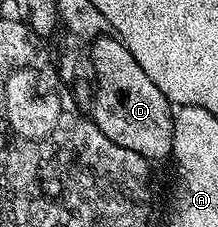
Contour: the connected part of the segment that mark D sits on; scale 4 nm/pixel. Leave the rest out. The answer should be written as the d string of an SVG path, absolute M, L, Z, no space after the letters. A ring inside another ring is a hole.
M99 36L90 42L89 47L91 47L91 69L95 72L95 81L93 80L95 126L105 135L109 135L109 139L113 139L117 147L129 147L129 151L137 151L137 155L146 157L152 163L158 163L162 157L170 158L173 147L173 123L175 122L172 102L167 100L165 94L157 87L157 83L153 83L153 79L149 79L145 71L141 71L141 63L133 59L129 47L125 47L118 37Z

